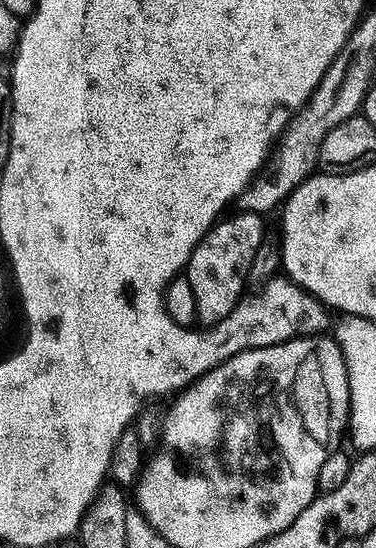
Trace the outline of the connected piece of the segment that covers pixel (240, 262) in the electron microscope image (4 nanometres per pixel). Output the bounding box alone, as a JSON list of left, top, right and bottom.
[185,211,265,325]

